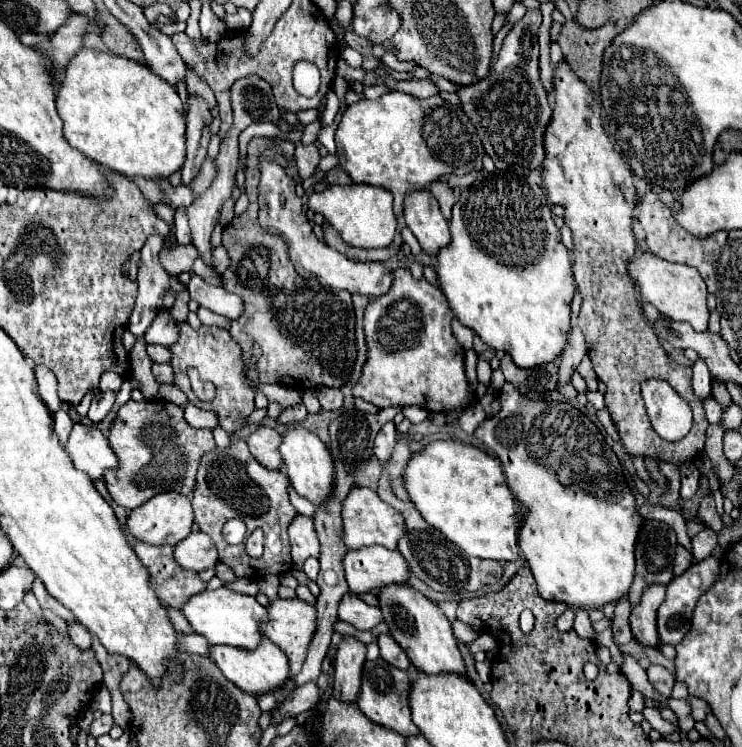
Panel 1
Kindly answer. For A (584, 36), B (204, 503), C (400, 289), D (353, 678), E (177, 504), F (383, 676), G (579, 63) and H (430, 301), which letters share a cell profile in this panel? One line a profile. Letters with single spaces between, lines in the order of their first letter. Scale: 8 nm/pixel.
A G
B
C H
D
E
F

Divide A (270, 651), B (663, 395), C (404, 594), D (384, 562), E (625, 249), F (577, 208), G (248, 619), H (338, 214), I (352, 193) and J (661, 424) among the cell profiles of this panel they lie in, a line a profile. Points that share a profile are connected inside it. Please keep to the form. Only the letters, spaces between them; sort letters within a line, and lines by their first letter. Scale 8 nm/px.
A
B J
C
D
E F
G
H I

